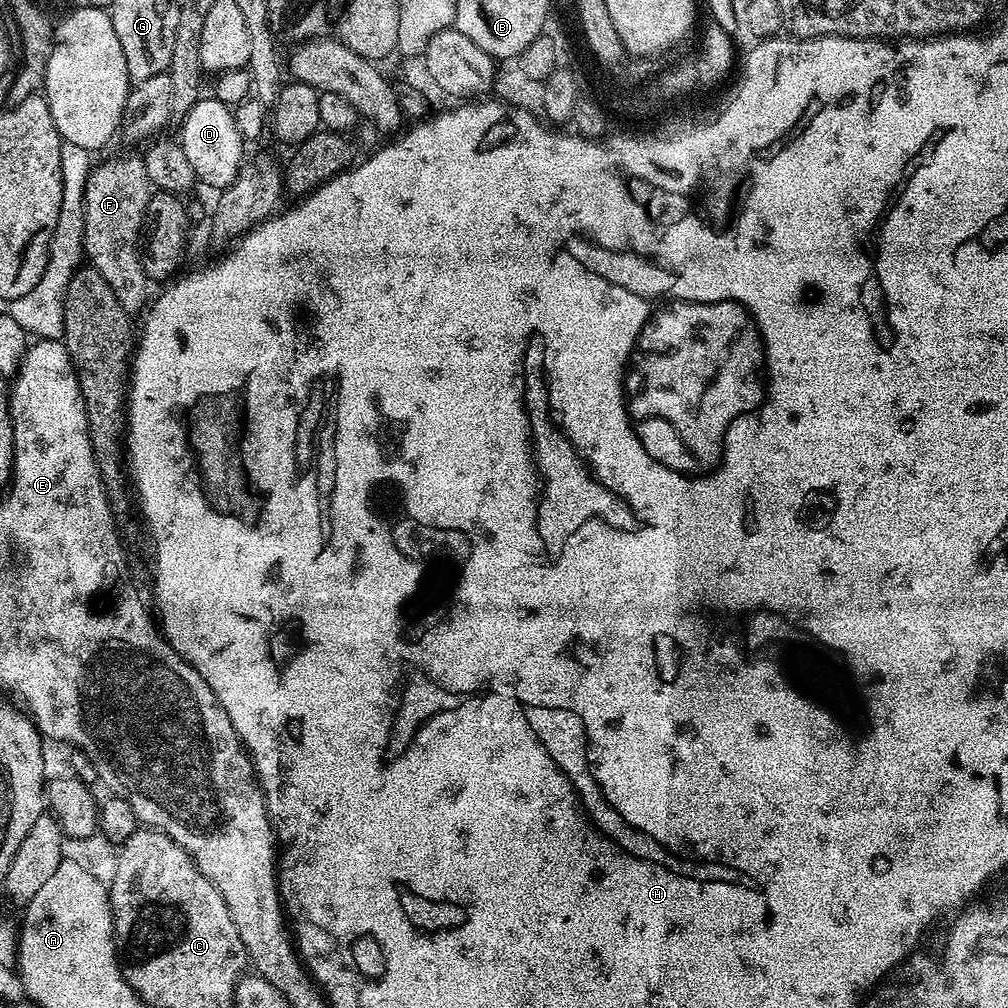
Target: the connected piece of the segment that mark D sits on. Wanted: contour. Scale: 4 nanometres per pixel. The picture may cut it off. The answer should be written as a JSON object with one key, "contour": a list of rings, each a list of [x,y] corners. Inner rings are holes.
{"contour":[[[200,98],[179,125],[178,142],[186,154],[186,162],[194,166],[194,174],[201,185],[209,184],[215,190],[228,188],[238,178],[245,163],[246,141],[238,130],[233,109],[215,98]]]}

